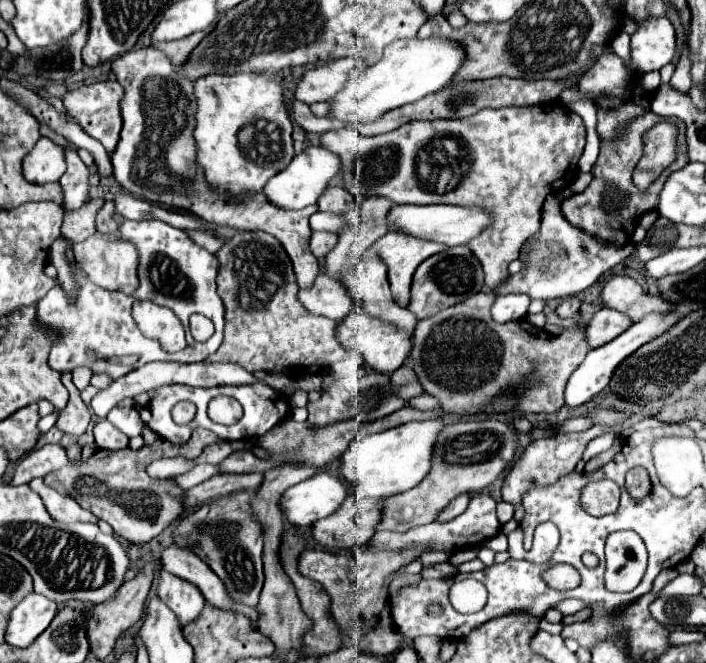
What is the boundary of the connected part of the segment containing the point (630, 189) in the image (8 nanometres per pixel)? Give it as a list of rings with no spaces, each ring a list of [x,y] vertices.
[[[653,112],[633,120],[631,124],[627,124],[623,136],[619,140],[613,140],[613,142],[601,142],[601,152],[599,152],[599,158],[597,162],[593,164],[593,182],[587,186],[585,192],[581,194],[573,194],[571,198],[563,200],[561,204],[561,212],[563,216],[567,218],[567,222],[575,228],[581,228],[583,232],[587,232],[589,236],[601,240],[601,242],[609,242],[609,244],[615,244],[615,246],[625,246],[631,242],[631,236],[633,236],[633,230],[637,226],[637,220],[655,210],[657,206],[657,196],[663,188],[663,182],[665,178],[683,168],[689,160],[687,160],[687,142],[685,142],[685,124],[679,120],[679,118],[671,118],[671,122],[677,124],[679,128],[679,138],[677,138],[677,160],[675,164],[671,164],[653,184],[647,192],[639,192],[639,188],[635,188],[633,180],[631,180],[631,174],[633,174],[633,168],[637,166],[639,158],[641,158],[641,134],[645,134],[647,128],[655,126],[657,122],[661,122],[663,118],[661,116],[655,116]]]

